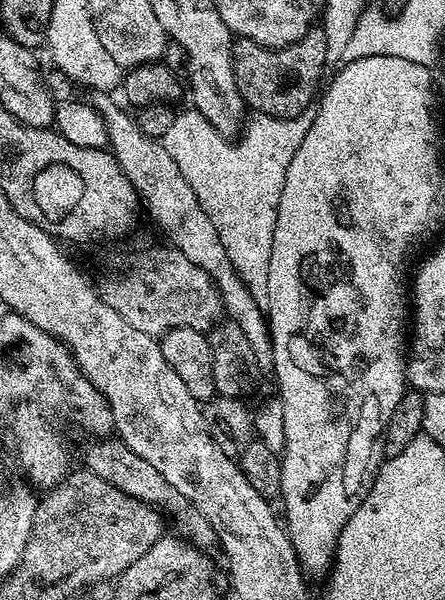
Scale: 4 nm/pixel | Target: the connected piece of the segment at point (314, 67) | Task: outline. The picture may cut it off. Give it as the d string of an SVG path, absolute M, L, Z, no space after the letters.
M315 26L310 29L308 34L304 34L304 38L300 42L290 44L286 48L265 48L251 40L235 39L232 44L232 66L236 74L236 84L247 109L280 118L298 116L315 103L320 92L320 85L323 83L322 71L327 71L328 68L324 30L321 26Z

